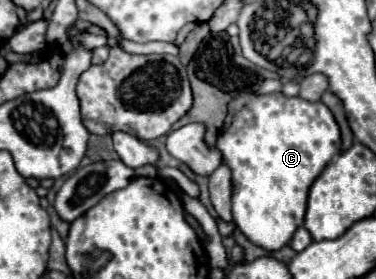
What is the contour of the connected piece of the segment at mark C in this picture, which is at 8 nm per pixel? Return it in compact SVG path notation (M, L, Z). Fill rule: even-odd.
M246 93L228 105L228 117L216 147L222 151L226 165L232 169L232 217L236 229L266 251L280 251L290 243L294 229L304 223L310 185L328 161L340 153L340 129L330 109L322 103L310 103L300 97L284 97L282 93Z

